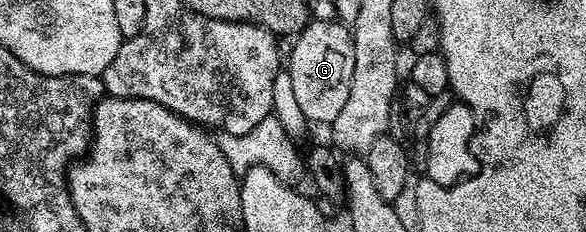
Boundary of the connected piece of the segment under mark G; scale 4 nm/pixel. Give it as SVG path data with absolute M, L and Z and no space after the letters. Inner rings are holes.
M309 21L295 35L292 55L287 55L286 69L293 80L295 99L305 113L307 121L331 124L334 116L342 112L346 96L350 96L350 80L354 76L354 44L347 25L335 22Z

